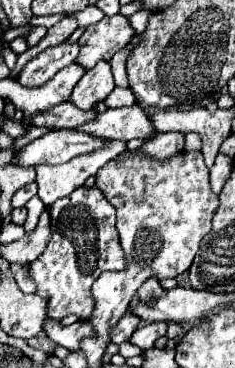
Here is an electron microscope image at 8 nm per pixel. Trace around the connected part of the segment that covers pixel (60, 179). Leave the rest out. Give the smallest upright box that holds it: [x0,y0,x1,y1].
[35,141,125,207]

